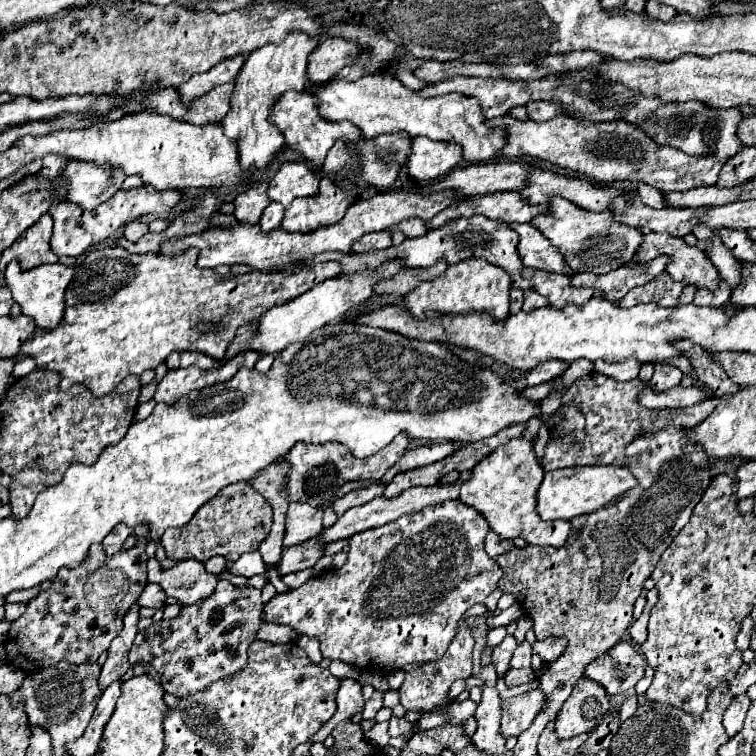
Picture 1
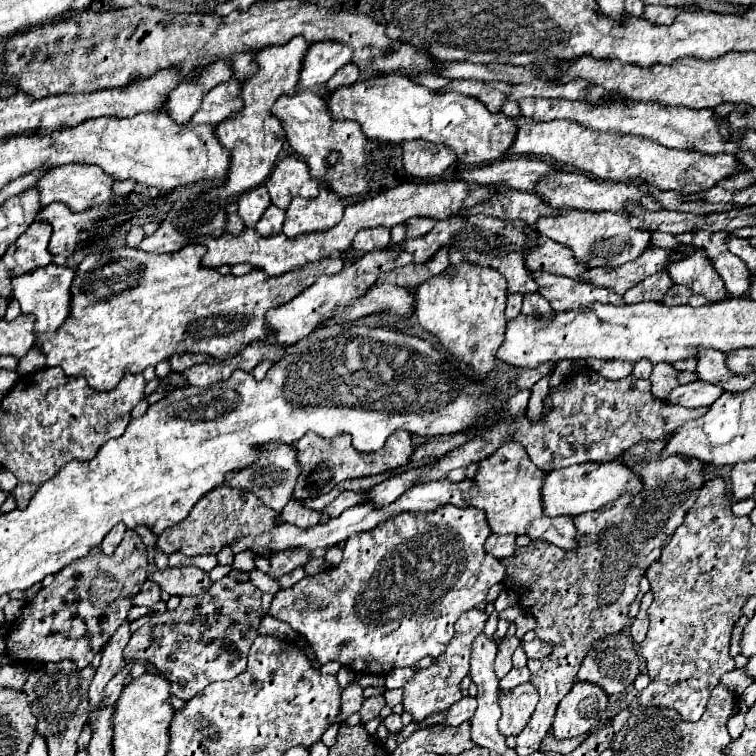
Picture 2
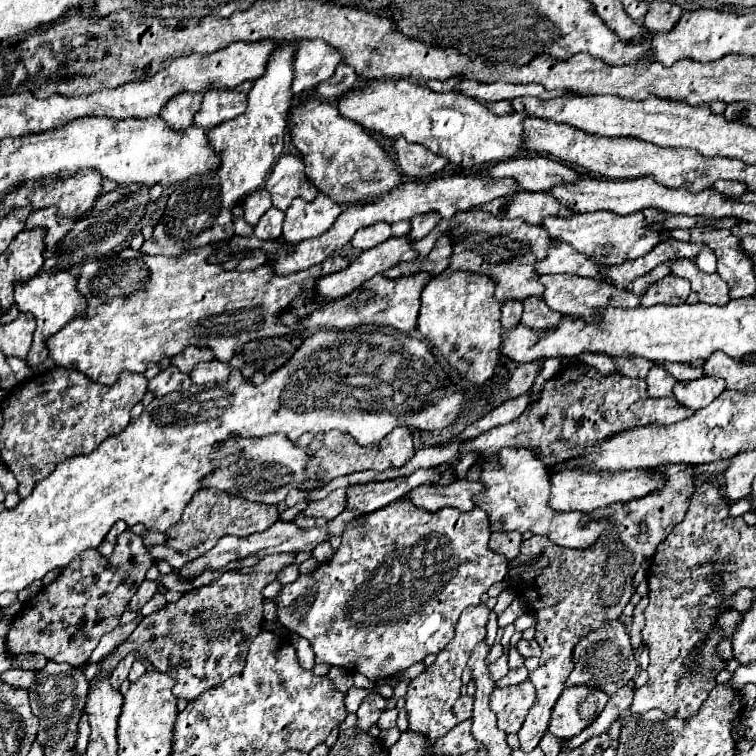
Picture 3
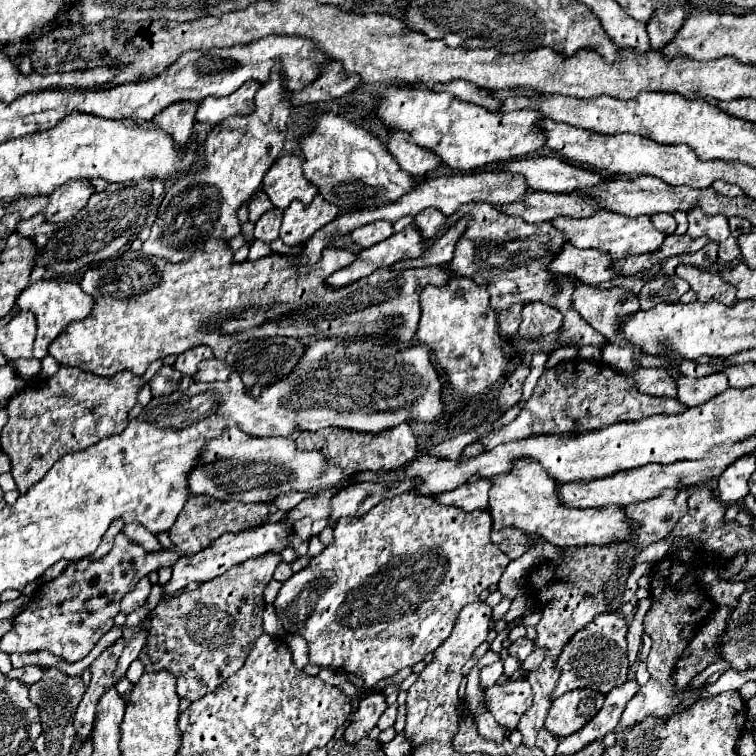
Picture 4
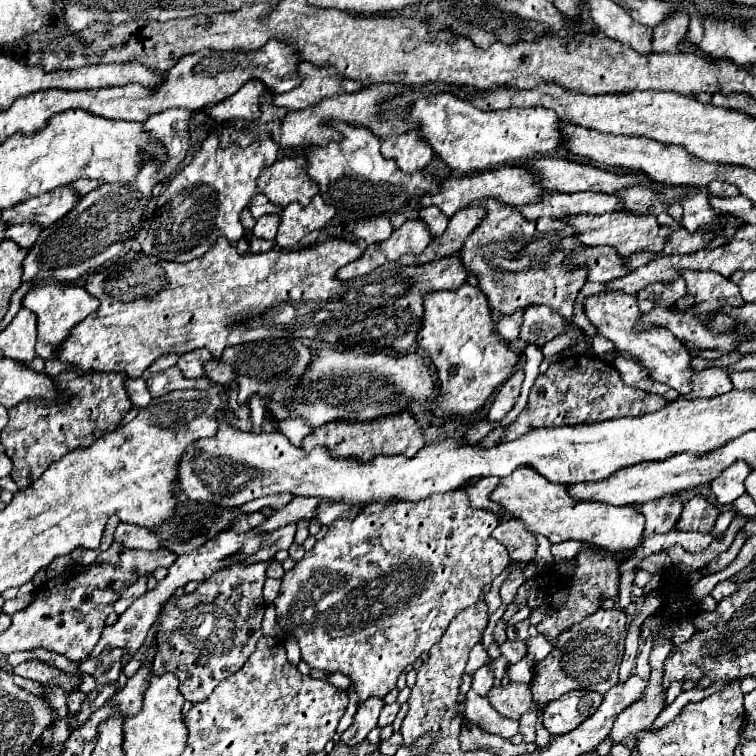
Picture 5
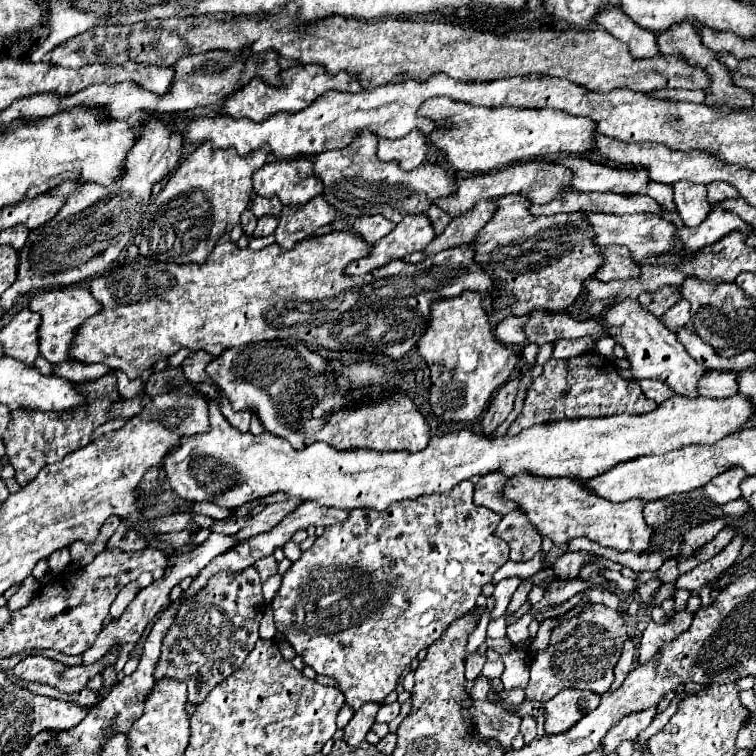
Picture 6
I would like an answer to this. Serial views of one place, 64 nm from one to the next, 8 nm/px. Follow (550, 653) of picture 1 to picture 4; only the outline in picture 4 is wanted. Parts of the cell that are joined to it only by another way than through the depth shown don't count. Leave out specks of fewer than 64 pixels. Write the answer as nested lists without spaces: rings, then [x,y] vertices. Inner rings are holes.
[[[520,638],[520,640],[514,642],[514,646],[508,648],[508,656],[514,656],[516,660],[524,662],[526,656],[532,652],[532,646],[534,646],[532,640],[528,640],[528,638]]]

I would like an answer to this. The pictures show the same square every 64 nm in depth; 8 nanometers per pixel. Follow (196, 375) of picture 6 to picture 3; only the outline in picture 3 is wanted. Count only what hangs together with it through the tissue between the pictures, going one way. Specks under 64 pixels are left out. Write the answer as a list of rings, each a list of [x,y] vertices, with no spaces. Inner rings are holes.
[[[186,348],[182,354],[176,354],[172,358],[172,364],[184,372],[184,374],[190,374],[192,368],[198,364],[198,362],[204,362],[204,360],[212,360],[214,358],[214,352],[210,348]]]

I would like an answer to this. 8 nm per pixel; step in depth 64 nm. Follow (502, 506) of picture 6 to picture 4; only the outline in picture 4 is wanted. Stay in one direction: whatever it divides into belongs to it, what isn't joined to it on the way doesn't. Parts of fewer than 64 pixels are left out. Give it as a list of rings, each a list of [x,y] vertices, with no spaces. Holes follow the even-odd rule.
[[[476,480],[472,484],[462,484],[460,488],[456,488],[452,492],[444,492],[438,498],[444,500],[444,504],[454,504],[454,506],[464,508],[466,512],[486,510],[490,486],[492,486],[490,480]]]

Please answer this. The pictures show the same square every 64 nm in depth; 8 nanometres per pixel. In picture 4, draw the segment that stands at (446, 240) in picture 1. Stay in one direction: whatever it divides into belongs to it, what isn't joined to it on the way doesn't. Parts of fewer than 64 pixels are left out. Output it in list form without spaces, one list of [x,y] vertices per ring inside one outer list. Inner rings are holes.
[[[472,202],[464,204],[454,218],[460,218],[464,214],[474,216],[468,224],[464,236],[456,244],[456,252],[452,258],[452,270],[460,276],[472,278],[476,284],[486,284],[490,292],[490,306],[496,312],[502,312],[510,308],[512,304],[526,304],[526,300],[538,300],[542,304],[554,306],[564,316],[564,340],[568,340],[568,346],[596,346],[604,348],[608,342],[602,338],[596,330],[586,324],[576,310],[572,310],[572,292],[574,282],[572,280],[560,280],[556,282],[554,274],[548,272],[548,264],[552,262],[552,256],[568,244],[564,240],[564,232],[558,228],[552,228],[552,222],[540,222],[540,224],[528,224],[520,220],[518,216],[504,216],[494,204],[488,202]]]

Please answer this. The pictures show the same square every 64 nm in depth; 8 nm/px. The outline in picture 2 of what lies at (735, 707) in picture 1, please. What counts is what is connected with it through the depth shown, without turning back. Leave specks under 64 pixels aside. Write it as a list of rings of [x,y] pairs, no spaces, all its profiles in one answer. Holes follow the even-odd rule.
[[[740,702],[728,720],[728,732],[730,732],[732,740],[736,740],[744,732],[744,714],[746,714],[746,706]]]

